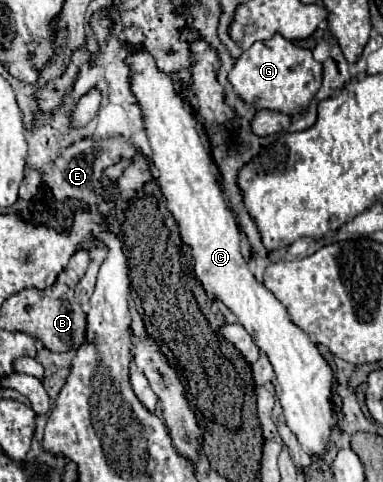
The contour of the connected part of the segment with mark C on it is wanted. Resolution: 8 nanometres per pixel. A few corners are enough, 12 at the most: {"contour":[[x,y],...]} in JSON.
{"contour":[[119,34],[159,188],[195,276],[269,356],[303,450],[335,428],[333,372],[255,280],[175,82]]}

